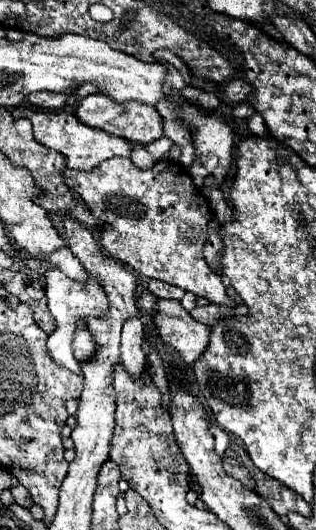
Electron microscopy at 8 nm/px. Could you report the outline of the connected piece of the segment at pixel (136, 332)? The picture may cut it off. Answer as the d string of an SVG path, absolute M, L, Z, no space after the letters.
M137 317L127 319L121 331L121 361L125 363L125 369L133 379L139 379L145 373L147 361L141 351L141 341L143 341L143 323Z

